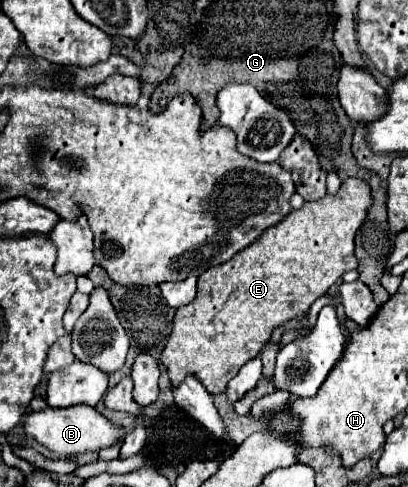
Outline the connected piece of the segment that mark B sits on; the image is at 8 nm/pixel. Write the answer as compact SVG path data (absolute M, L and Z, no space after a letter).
M72 405L66 409L46 407L44 411L32 411L24 421L24 431L26 435L34 437L38 443L62 457L76 457L90 451L98 453L106 447L122 443L126 437L126 429L122 425L118 425L112 419L106 419L90 405Z

